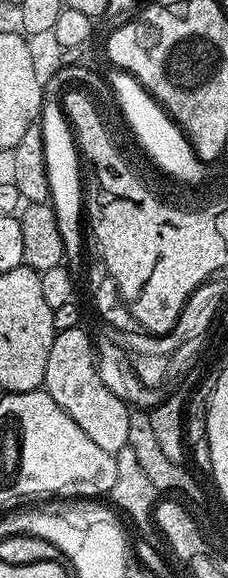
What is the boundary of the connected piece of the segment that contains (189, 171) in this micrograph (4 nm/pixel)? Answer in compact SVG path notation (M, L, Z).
M113 67L108 71L106 78L117 101L117 108L132 132L133 138L157 170L166 175L170 171L178 171L174 177L184 183L200 183L206 180L212 173L209 168L211 166L205 160L200 160L194 153L187 135L173 121L172 116L128 71Z

